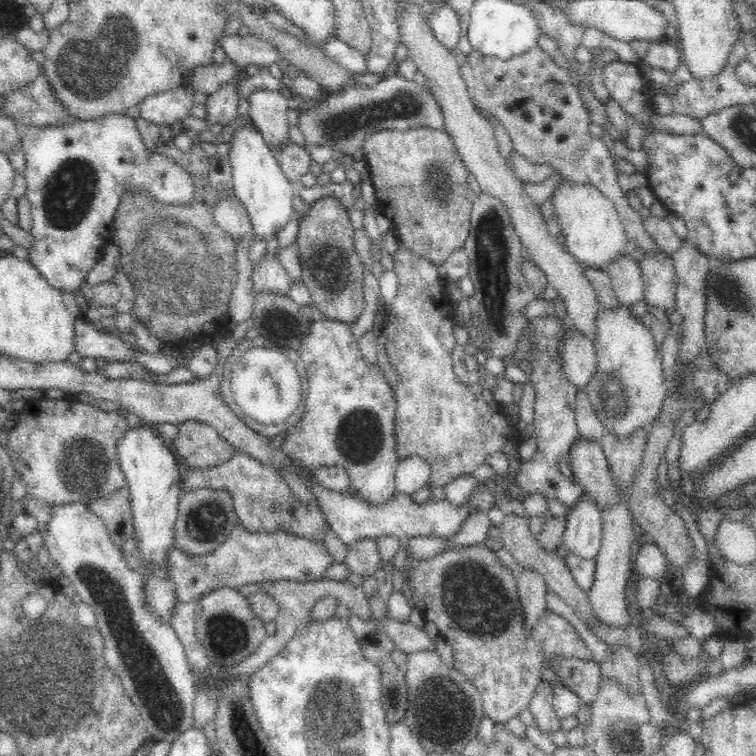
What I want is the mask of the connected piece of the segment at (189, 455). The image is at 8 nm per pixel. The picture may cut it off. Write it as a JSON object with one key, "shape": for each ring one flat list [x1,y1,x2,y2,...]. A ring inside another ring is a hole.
{"shape":[[187,420,178,424,179,433,169,446,176,448,190,469,206,469,229,461,235,448,212,425]]}

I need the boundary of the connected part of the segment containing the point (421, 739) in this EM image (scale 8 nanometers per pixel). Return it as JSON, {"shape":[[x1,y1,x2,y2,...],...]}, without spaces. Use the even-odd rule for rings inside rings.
{"shape":[[436,650,407,654,403,669,408,692,404,724,426,753,460,754,468,742,477,738,480,722,485,717,480,692,460,671,447,669]]}

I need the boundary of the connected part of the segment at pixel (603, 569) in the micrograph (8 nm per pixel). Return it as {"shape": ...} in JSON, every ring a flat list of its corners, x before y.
{"shape":[[623,501,620,505,614,507,601,508,602,517,602,544,600,544,600,550,598,556,595,558,596,572,594,572,594,584,588,592,588,602,594,607,594,615,598,617,601,624,604,626,617,626,625,628,629,624,628,609,626,604,626,598,624,594,626,592,626,583,628,577,633,574,634,568,632,566,634,559,634,550,630,548,632,544,632,513,628,508,628,503]]}

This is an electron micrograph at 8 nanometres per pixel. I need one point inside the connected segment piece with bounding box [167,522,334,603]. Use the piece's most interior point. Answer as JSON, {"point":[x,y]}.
{"point":[244,557]}

